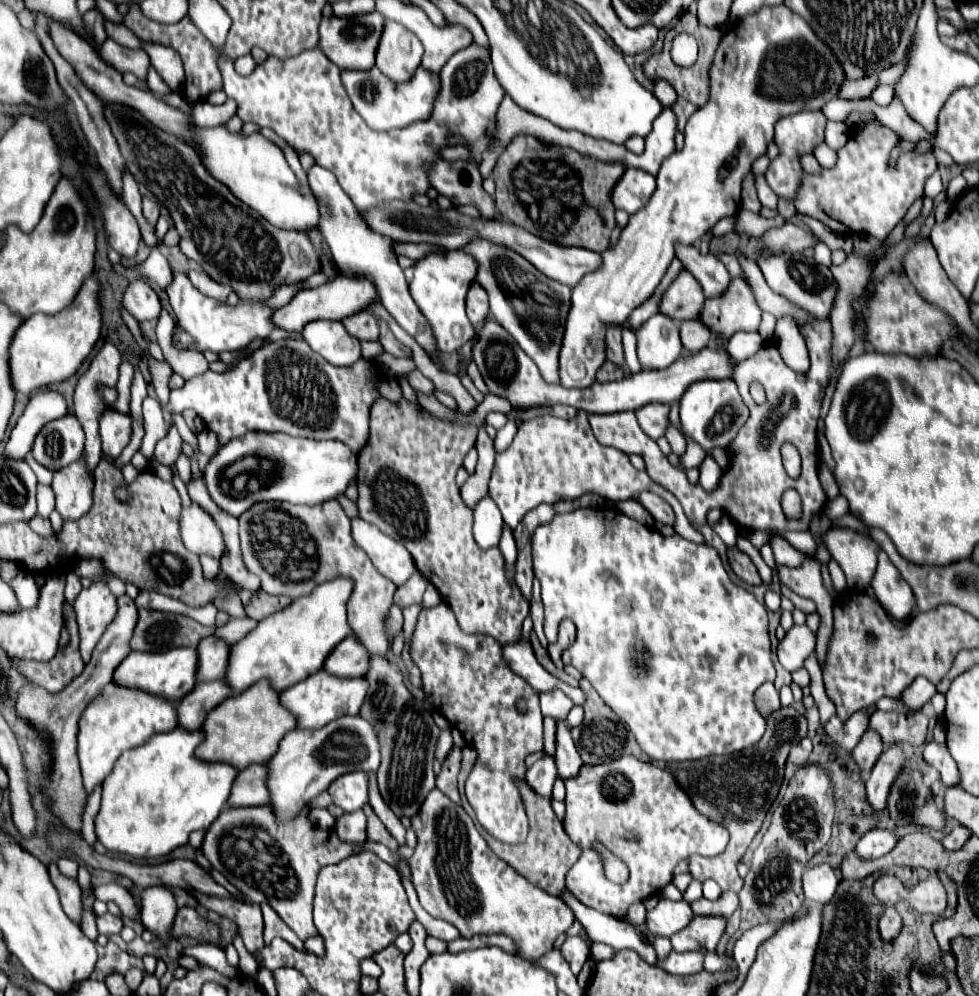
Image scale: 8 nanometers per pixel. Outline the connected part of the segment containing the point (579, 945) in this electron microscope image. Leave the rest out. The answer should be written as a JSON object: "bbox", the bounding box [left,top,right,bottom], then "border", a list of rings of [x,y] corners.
{"bbox":[560,938,590,976],"border":[[[566,938],[566,942],[560,948],[560,952],[562,952],[564,960],[568,962],[568,966],[570,966],[570,970],[572,970],[574,976],[578,976],[578,972],[584,966],[584,962],[590,958],[588,946],[590,944],[584,938]]]}

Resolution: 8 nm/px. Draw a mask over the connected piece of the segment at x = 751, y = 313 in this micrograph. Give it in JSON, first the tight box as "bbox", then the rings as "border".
{"bbox":[700,276,762,338],"border":[[[744,276],[732,280],[730,288],[720,296],[706,300],[700,320],[714,332],[730,338],[734,332],[756,332],[762,320],[762,310]]]}

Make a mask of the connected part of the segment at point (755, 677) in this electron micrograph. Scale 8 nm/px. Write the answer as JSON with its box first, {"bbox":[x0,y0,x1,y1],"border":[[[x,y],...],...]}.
{"bbox":[532,508,776,762],"border":[[[578,508],[570,514],[554,516],[552,522],[536,528],[532,536],[532,556],[534,556],[534,574],[542,584],[542,602],[544,602],[544,612],[546,612],[544,634],[548,642],[550,644],[556,642],[558,624],[564,618],[570,618],[576,624],[576,640],[570,648],[562,652],[564,664],[572,664],[584,674],[586,680],[590,680],[590,684],[596,688],[596,692],[600,692],[604,702],[608,702],[608,706],[630,726],[640,748],[652,760],[664,760],[664,762],[700,760],[708,756],[738,752],[762,740],[766,732],[766,720],[760,716],[760,712],[754,706],[754,690],[762,682],[772,682],[776,678],[776,668],[774,668],[774,658],[772,658],[774,650],[772,650],[770,632],[768,632],[768,612],[748,590],[736,586],[728,578],[716,548],[708,544],[688,542],[680,538],[678,534],[662,536],[660,532],[628,518],[618,508]]]}

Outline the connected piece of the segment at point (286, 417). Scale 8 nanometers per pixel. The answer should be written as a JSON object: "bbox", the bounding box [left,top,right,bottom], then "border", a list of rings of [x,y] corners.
{"bbox":[162,338,382,454],"border":[[[286,338],[260,346],[248,358],[240,360],[232,370],[226,370],[222,374],[206,370],[204,374],[188,380],[182,388],[170,392],[170,400],[162,406],[162,414],[166,430],[170,430],[174,426],[174,414],[180,414],[186,408],[196,410],[204,418],[206,428],[218,434],[220,444],[228,442],[230,438],[240,438],[252,430],[264,430],[314,440],[338,440],[358,454],[368,442],[370,408],[380,398],[380,392],[376,390],[380,374],[382,372],[376,368],[376,364],[364,356],[360,356],[360,360],[356,360],[352,366],[340,368],[320,358],[320,354],[316,354],[304,340]]]}

